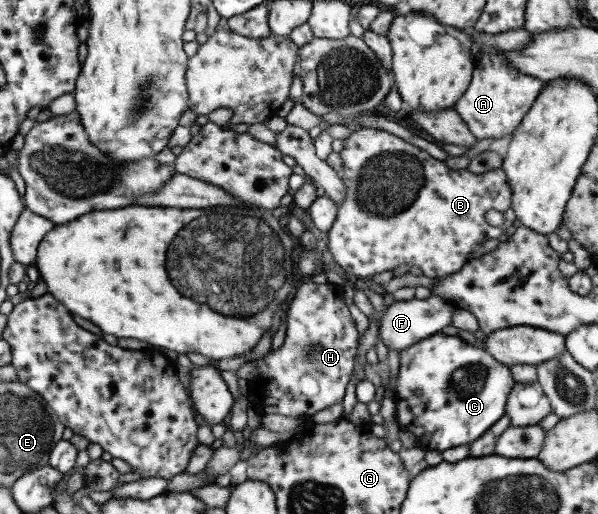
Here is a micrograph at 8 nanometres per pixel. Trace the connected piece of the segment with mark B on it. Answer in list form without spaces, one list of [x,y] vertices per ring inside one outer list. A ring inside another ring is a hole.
[[[357,127],[354,129],[354,132],[351,132],[348,137],[342,140],[342,144],[342,150],[338,152],[338,155],[340,155],[339,176],[343,181],[346,192],[344,192],[342,202],[336,208],[336,218],[334,218],[334,222],[332,222],[332,226],[328,229],[325,238],[327,240],[327,250],[336,264],[341,266],[346,273],[353,273],[358,280],[384,272],[384,270],[392,271],[393,268],[400,266],[400,264],[408,264],[408,266],[416,264],[422,271],[422,275],[428,278],[443,277],[458,271],[468,259],[472,258],[470,253],[474,253],[474,249],[476,250],[476,245],[479,242],[484,242],[490,238],[498,238],[500,234],[511,231],[511,224],[515,219],[514,210],[510,208],[512,190],[508,187],[507,179],[502,169],[495,168],[482,174],[474,174],[468,171],[468,169],[453,170],[444,165],[443,161],[433,158],[428,152],[400,139],[398,136],[373,128]],[[487,210],[497,210],[502,213],[503,222],[500,227],[490,226],[486,222],[484,214],[486,214]]]

